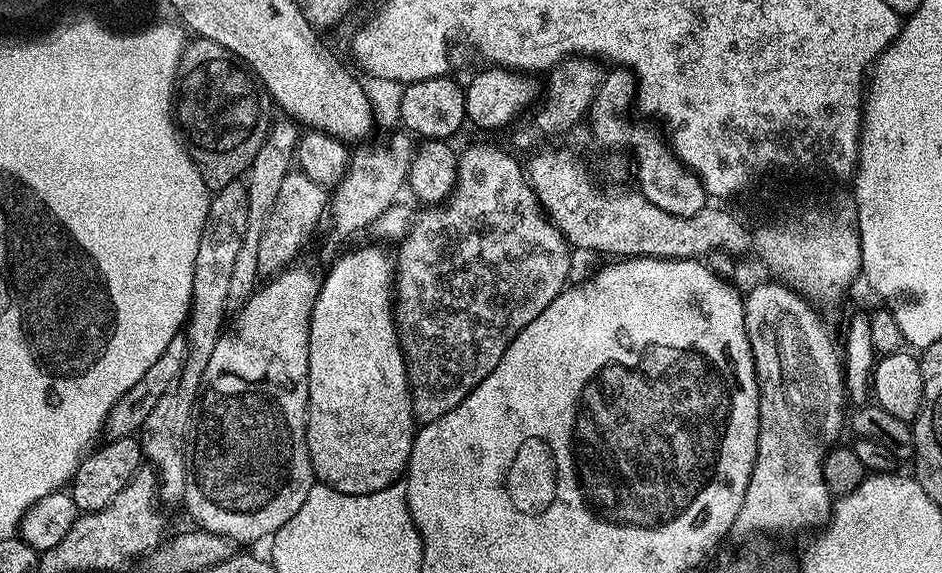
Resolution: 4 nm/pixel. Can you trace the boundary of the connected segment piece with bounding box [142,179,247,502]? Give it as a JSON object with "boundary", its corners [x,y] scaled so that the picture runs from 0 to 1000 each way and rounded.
{"boundary":[[[258,312],[244,318],[244,325],[236,325],[222,347],[219,394],[214,401],[214,422],[210,429],[210,443],[206,461],[206,499],[204,501],[204,536],[197,560],[197,606],[195,609],[195,637],[191,658],[179,677],[172,695],[159,716],[159,729],[155,729],[151,749],[151,796],[157,803],[168,832],[168,866],[171,874],[194,874],[197,855],[197,827],[200,825],[200,784],[202,780],[202,742],[212,688],[212,670],[219,653],[219,639],[223,632],[223,618],[227,618],[227,604],[231,604],[231,590],[240,571],[238,541],[243,536],[242,513],[244,478],[256,435],[257,415],[260,414],[262,380],[262,325]]]}

